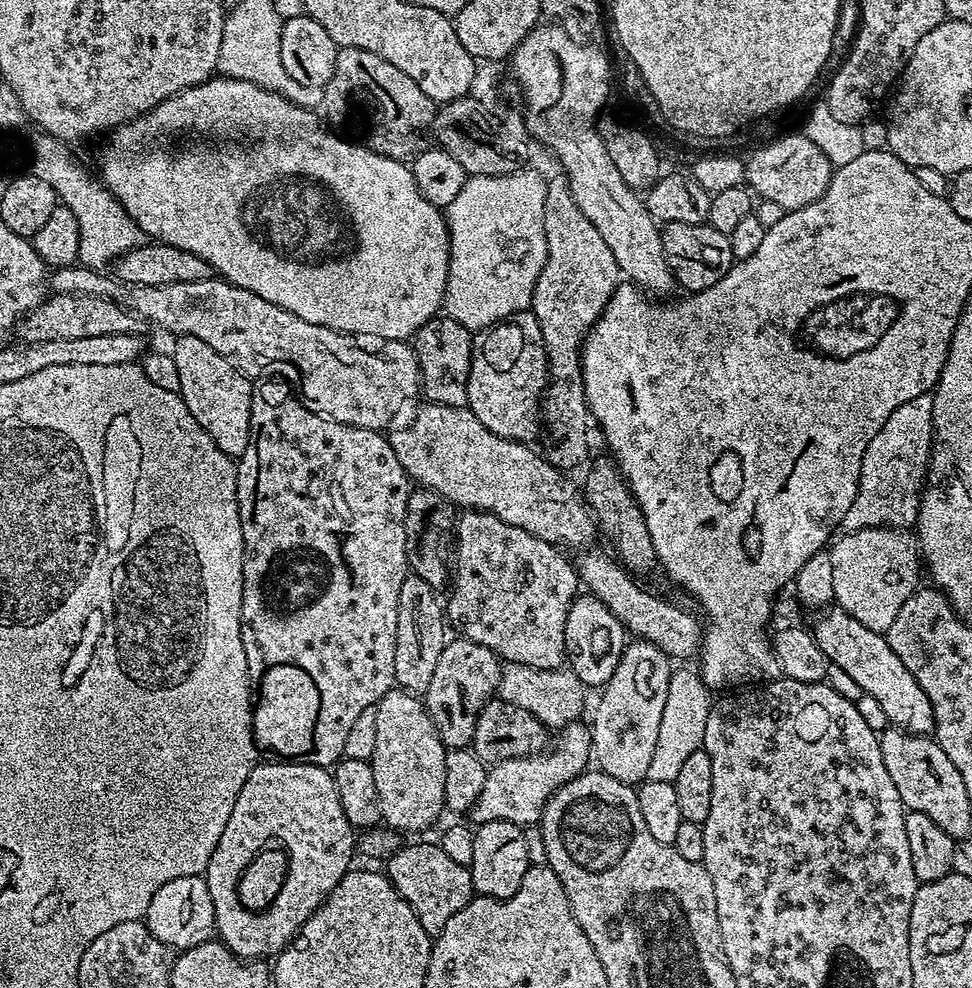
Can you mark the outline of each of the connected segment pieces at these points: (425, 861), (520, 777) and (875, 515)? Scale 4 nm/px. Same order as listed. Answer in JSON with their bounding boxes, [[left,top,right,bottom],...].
[[386,842,474,938],[471,722,592,826],[843,394,933,531]]

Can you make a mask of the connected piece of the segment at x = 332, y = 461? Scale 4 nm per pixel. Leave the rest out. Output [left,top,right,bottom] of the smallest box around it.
[236,396,410,769]

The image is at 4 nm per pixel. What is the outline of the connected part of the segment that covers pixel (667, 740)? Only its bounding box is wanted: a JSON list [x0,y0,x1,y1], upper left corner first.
[648,667,714,782]

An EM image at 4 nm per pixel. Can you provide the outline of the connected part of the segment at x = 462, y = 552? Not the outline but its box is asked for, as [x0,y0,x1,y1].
[446,510,578,672]

